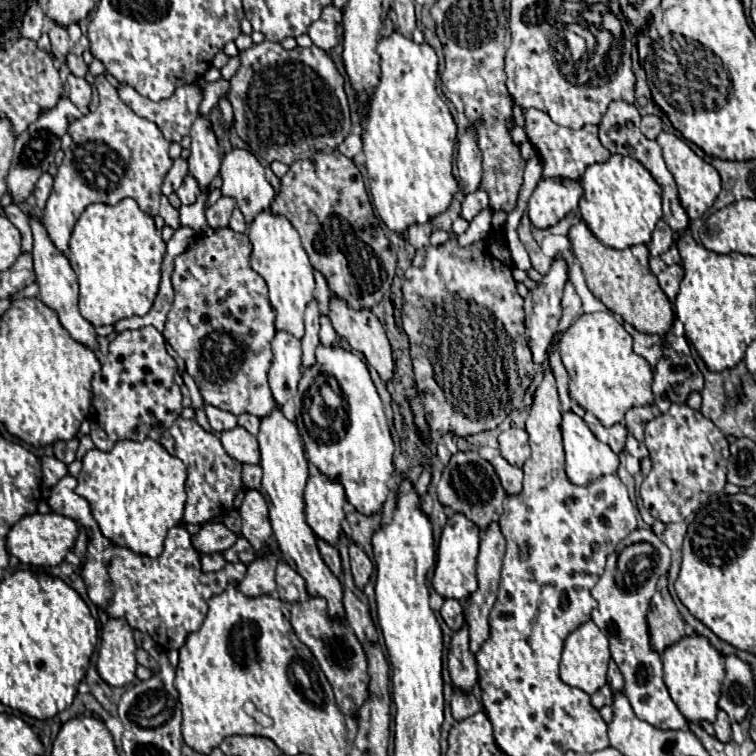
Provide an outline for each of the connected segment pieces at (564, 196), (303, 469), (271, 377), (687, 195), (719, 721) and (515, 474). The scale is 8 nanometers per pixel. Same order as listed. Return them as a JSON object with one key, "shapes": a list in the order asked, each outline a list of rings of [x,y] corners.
{"shapes":[[[[540,178],[528,200],[528,216],[536,228],[550,228],[578,206],[580,196],[582,184],[578,180]]],[[[274,408],[272,414],[264,416],[260,420],[260,466],[262,466],[262,488],[260,494],[264,496],[270,512],[270,524],[274,530],[274,536],[278,540],[278,548],[282,552],[284,562],[294,568],[308,586],[310,596],[322,596],[328,602],[328,616],[344,618],[344,606],[342,606],[342,584],[340,580],[330,572],[330,568],[324,564],[318,546],[316,536],[306,524],[304,514],[304,500],[302,492],[308,480],[308,458],[296,428],[296,422],[288,420],[280,408]]],[[[276,330],[272,340],[274,360],[268,372],[268,382],[278,406],[286,404],[296,394],[296,386],[300,380],[302,366],[302,350],[300,340],[284,330]]],[[[660,132],[658,134],[658,144],[662,148],[664,160],[668,170],[672,172],[676,184],[678,184],[678,194],[680,194],[680,202],[686,208],[690,220],[700,218],[716,200],[718,192],[720,192],[720,176],[716,172],[716,168],[712,164],[708,164],[704,158],[700,158],[682,138],[678,138],[676,134],[668,134],[668,132]]],[[[718,710],[718,716],[716,716],[716,720],[712,722],[712,728],[714,728],[714,736],[716,736],[718,740],[722,740],[722,742],[730,740],[730,722],[728,722],[726,712]]],[[[496,456],[492,460],[492,464],[494,464],[494,468],[500,476],[500,482],[502,482],[504,490],[508,494],[518,494],[522,490],[522,468],[508,464],[502,456]]]]}

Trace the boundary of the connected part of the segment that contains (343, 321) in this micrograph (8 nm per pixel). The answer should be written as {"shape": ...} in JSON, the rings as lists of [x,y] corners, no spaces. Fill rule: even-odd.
{"shape":[[[330,296],[328,316],[330,316],[330,320],[332,320],[334,330],[350,344],[350,348],[352,348],[354,352],[360,352],[360,354],[366,358],[366,362],[378,370],[378,374],[380,374],[380,378],[382,378],[384,382],[390,382],[392,370],[394,370],[392,350],[390,350],[390,342],[388,342],[388,338],[386,338],[386,332],[384,332],[380,320],[372,314],[372,310],[352,308],[344,298]]]}

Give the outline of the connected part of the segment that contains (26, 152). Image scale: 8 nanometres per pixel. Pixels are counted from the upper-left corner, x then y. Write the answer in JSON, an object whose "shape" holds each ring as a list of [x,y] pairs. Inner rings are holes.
{"shape":[[[64,94],[58,104],[52,110],[46,110],[40,114],[40,118],[36,122],[32,122],[26,132],[22,132],[16,138],[16,146],[14,146],[14,158],[12,158],[12,166],[8,172],[8,190],[14,198],[14,202],[24,202],[30,192],[34,190],[34,184],[38,182],[38,176],[42,176],[42,172],[48,170],[50,162],[54,160],[54,154],[60,150],[60,138],[66,134],[70,122],[74,122],[76,118],[81,118],[82,112],[70,102],[68,94]]]}

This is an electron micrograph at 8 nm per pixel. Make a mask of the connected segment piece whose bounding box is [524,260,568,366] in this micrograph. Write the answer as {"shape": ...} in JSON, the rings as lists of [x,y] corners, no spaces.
{"shape":[[[554,260],[550,266],[550,272],[544,276],[544,280],[530,290],[527,297],[524,299],[525,312],[525,336],[528,338],[528,346],[532,350],[534,356],[534,364],[540,366],[546,358],[548,346],[558,330],[558,322],[562,318],[562,306],[560,306],[560,298],[564,292],[564,284],[566,284],[568,272],[566,272],[566,262],[564,260]]]}

